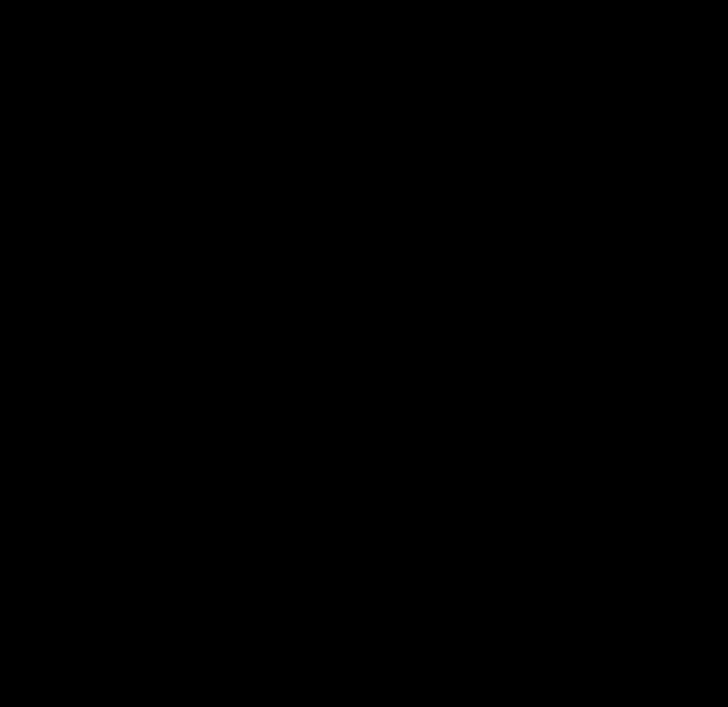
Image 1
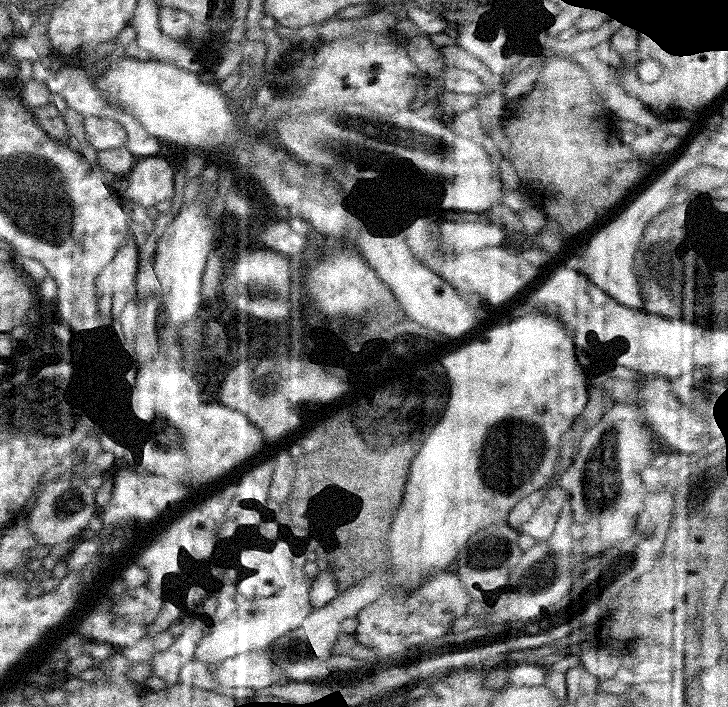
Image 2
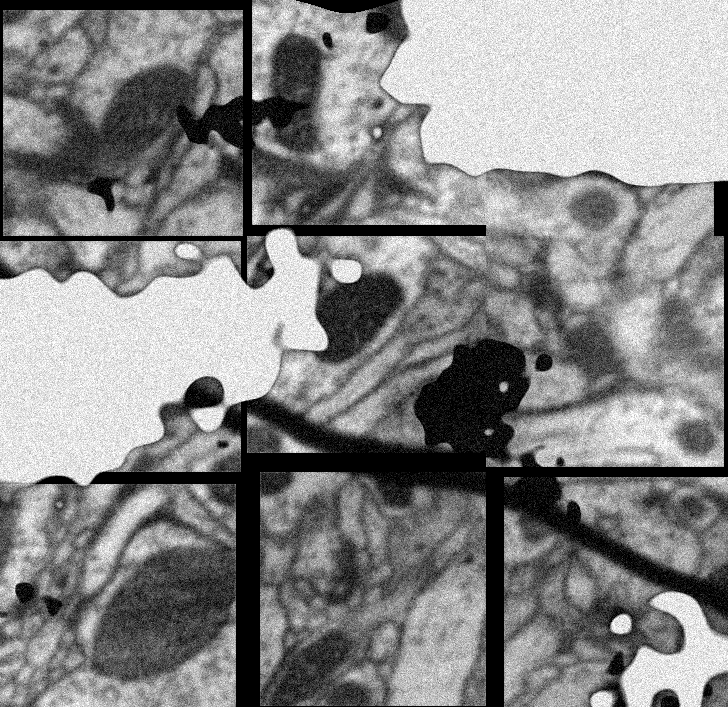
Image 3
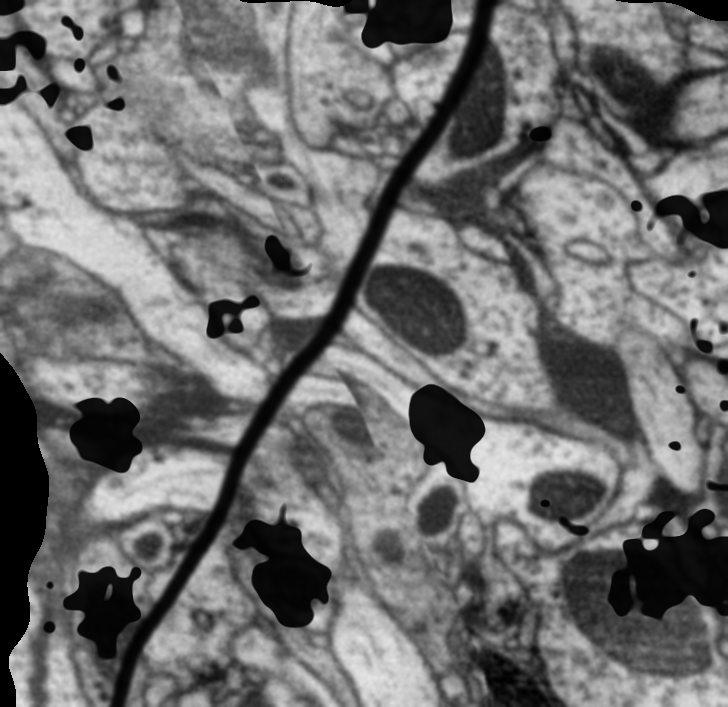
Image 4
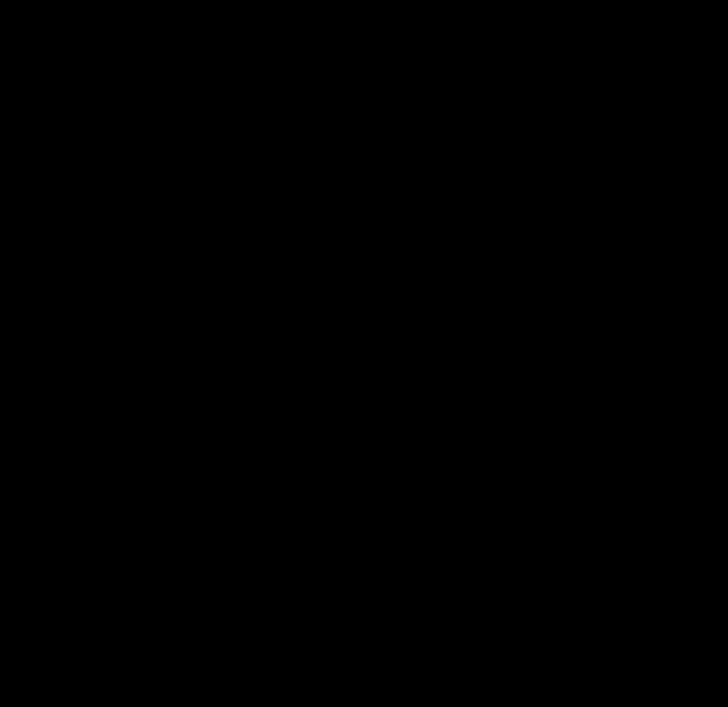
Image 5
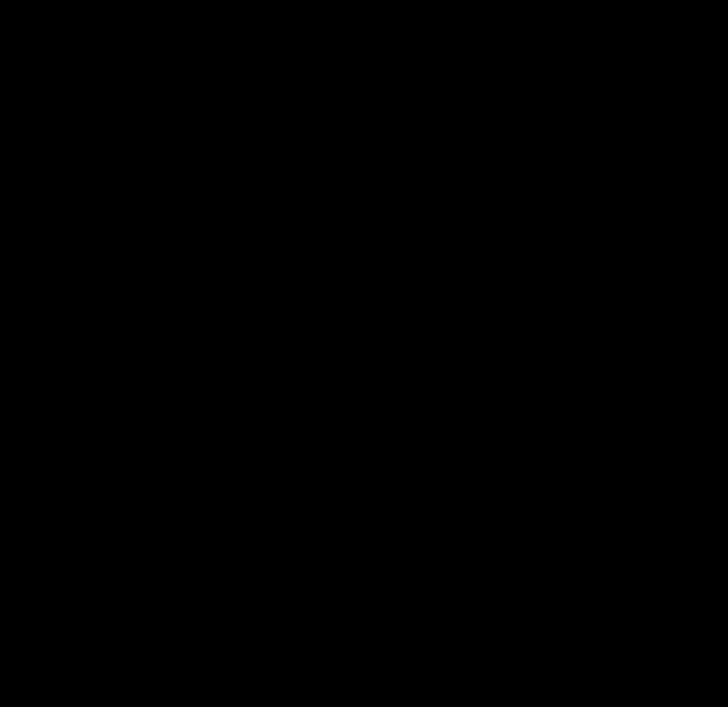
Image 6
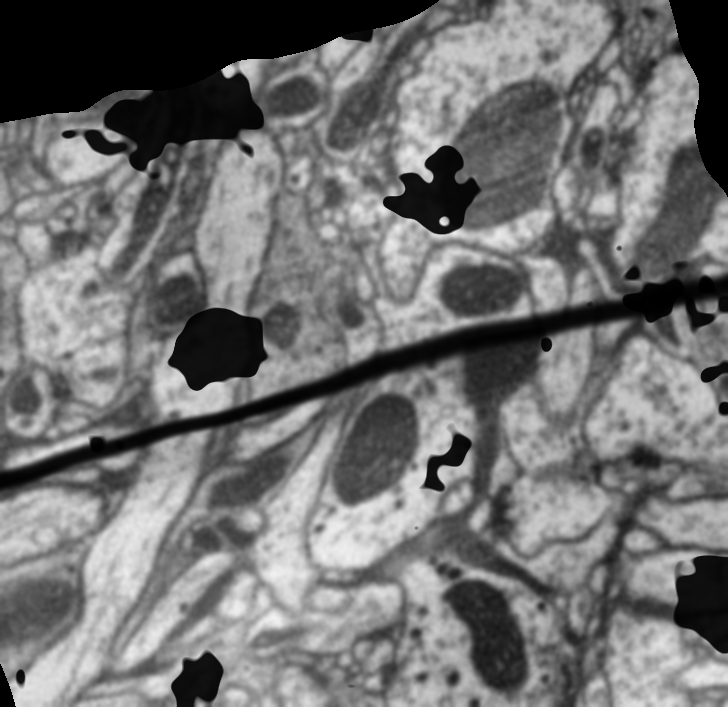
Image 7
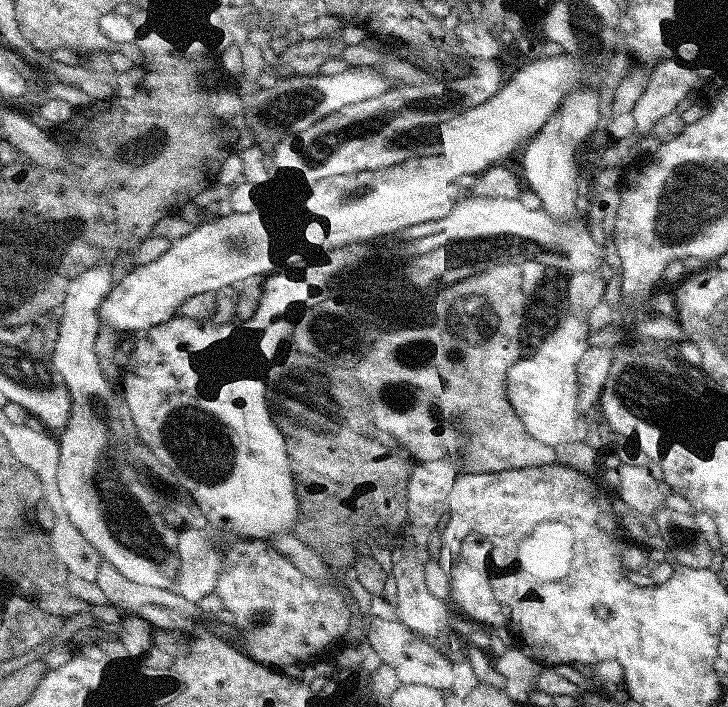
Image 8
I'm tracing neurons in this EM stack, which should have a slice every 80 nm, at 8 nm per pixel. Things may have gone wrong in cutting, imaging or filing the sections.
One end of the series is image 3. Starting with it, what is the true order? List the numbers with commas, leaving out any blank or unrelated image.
3, 4, 7, 2, 8

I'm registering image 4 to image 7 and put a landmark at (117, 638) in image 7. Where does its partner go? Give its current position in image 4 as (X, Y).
(161, 260)

